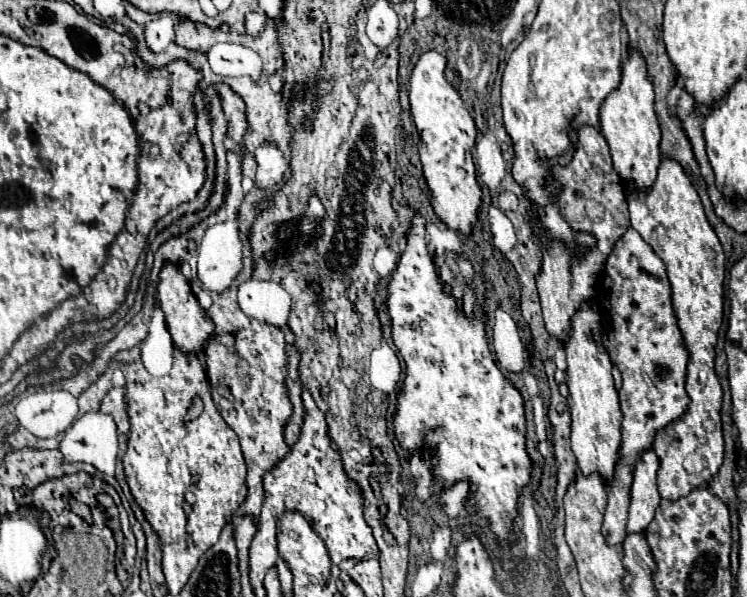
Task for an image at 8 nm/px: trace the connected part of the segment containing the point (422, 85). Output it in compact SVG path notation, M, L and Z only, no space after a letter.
M427 51L421 55L417 61L413 73L411 73L411 83L409 83L409 99L411 99L411 115L419 131L419 159L423 165L423 175L431 193L431 207L435 215L439 217L441 223L445 223L449 229L459 231L463 237L469 237L473 233L473 227L477 223L477 213L481 207L481 187L475 177L475 163L473 163L473 145L475 145L475 135L477 127L467 111L463 99L459 93L447 83L445 79L445 57L439 55L437 51Z

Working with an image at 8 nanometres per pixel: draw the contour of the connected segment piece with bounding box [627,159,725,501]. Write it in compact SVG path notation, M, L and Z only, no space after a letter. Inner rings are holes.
M663 159L657 181L647 195L627 199L631 227L639 231L645 243L661 257L671 283L673 313L683 335L683 347L689 353L685 389L691 399L685 413L655 433L653 451L659 457L657 489L661 499L677 501L697 487L707 487L723 463L723 431L721 431L721 385L715 375L715 343L723 321L723 279L725 255L721 243L711 229L701 199L689 177L673 159Z

